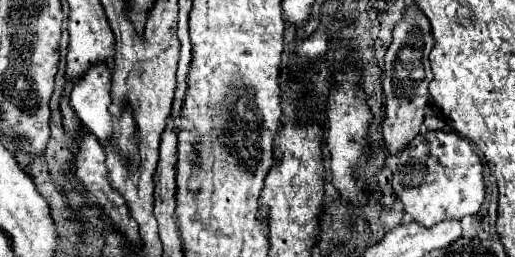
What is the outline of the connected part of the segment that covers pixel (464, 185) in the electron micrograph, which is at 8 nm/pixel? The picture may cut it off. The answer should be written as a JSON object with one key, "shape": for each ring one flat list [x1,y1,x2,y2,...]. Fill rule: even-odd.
{"shape":[[431,130,419,134,407,146,437,146,437,148,405,148,401,152,401,168,393,176,393,190,395,196,405,204,405,212,423,226,433,226,443,220,461,220,463,216,477,214,483,198,485,198,485,184,483,184,483,166,479,156,473,152,471,144,461,136,445,130]]}

